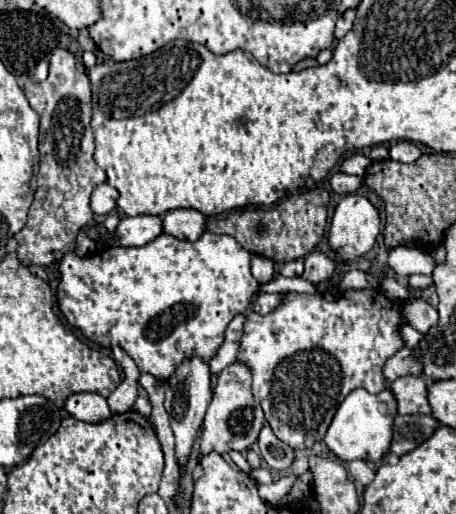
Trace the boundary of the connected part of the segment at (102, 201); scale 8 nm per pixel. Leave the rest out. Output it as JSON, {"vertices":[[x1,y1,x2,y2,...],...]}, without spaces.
{"vertices":[[101,183,95,187,95,191,91,193,91,209,97,215,107,215,109,211,115,209,115,201,117,201,119,193,115,187,111,187,109,183]]}

